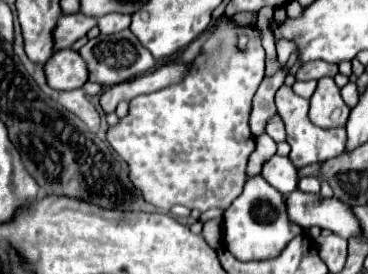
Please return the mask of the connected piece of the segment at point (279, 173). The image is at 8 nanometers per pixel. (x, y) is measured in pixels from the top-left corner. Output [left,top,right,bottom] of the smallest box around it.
[260,155,298,193]

